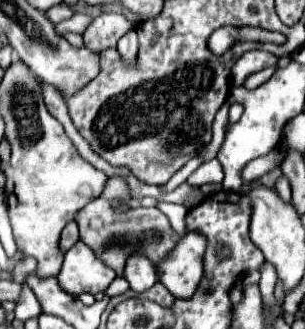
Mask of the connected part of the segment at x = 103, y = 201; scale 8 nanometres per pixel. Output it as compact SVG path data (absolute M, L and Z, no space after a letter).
M112 175L108 177L104 191L94 201L90 201L86 207L82 207L74 221L78 223L80 219L80 241L84 241L86 245L90 245L98 257L102 257L102 261L106 261L106 265L110 265L118 275L122 275L122 261L126 261L128 253L146 253L152 261L158 261L158 257L164 257L166 253L170 253L170 249L174 247L174 231L170 227L168 217L160 211L160 209L146 209L146 207L138 207L138 209L128 209L128 211L112 211L112 201L128 201L130 199L130 189L128 189L128 181L122 175Z

